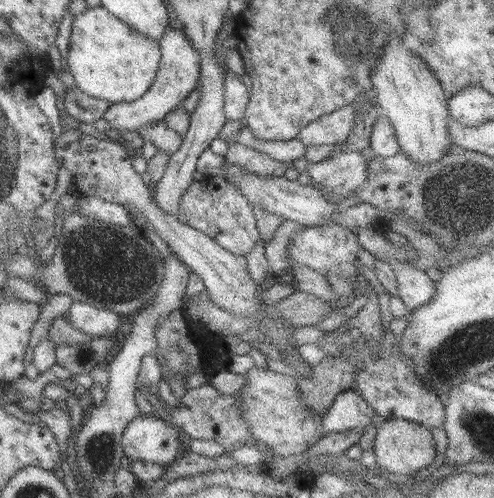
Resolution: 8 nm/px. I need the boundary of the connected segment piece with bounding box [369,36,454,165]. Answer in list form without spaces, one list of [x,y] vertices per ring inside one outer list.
[[[392,38],[384,46],[380,62],[372,70],[370,80],[372,93],[381,106],[381,113],[390,120],[396,132],[401,151],[405,152],[417,165],[429,165],[437,161],[447,148],[454,144],[448,133],[451,114],[448,94],[438,77],[432,74],[428,64],[420,60],[410,48],[404,46],[404,38]]]

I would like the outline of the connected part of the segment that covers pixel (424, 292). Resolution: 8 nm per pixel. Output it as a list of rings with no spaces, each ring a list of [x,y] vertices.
[[[396,262],[392,264],[392,270],[396,274],[398,282],[398,296],[406,305],[408,311],[418,310],[427,304],[436,296],[436,283],[426,272],[417,270],[412,265]]]

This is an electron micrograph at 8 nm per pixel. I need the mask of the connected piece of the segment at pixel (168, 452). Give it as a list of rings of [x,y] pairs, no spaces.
[[[146,414],[138,415],[126,425],[121,440],[123,453],[130,460],[163,466],[179,458],[180,444],[176,429],[164,419]]]

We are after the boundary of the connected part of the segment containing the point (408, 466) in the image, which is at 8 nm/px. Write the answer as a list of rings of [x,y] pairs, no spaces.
[[[387,419],[377,427],[373,450],[380,470],[391,474],[391,478],[414,480],[421,468],[427,468],[436,457],[432,431],[416,422],[404,419]]]

